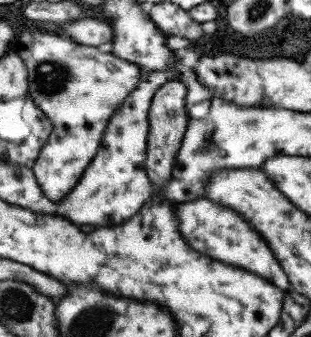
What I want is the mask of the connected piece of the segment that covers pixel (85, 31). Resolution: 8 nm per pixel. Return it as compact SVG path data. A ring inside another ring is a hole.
M81 17L77 21L73 21L71 25L65 27L67 35L73 37L75 42L83 43L85 45L103 45L103 43L113 42L115 39L115 32L111 24L99 19Z

